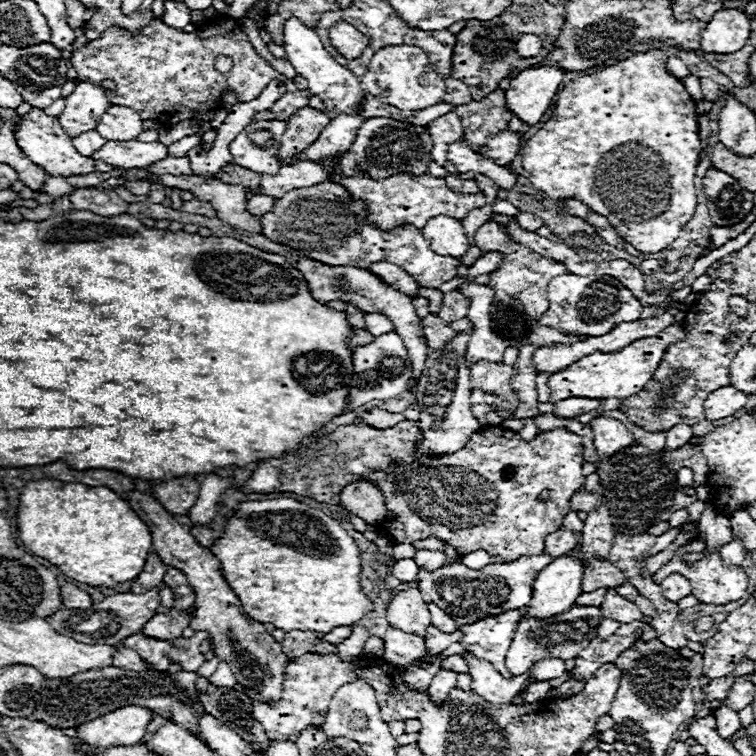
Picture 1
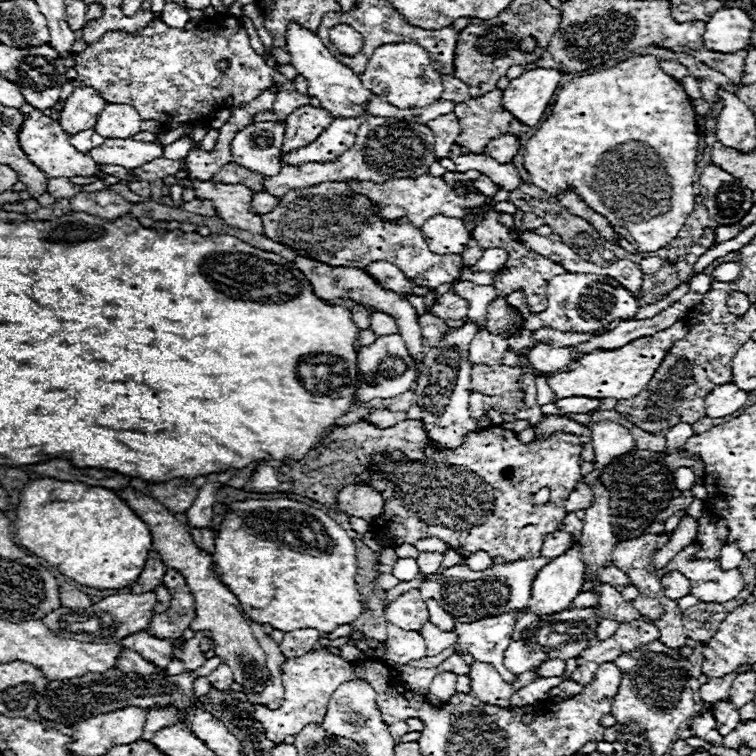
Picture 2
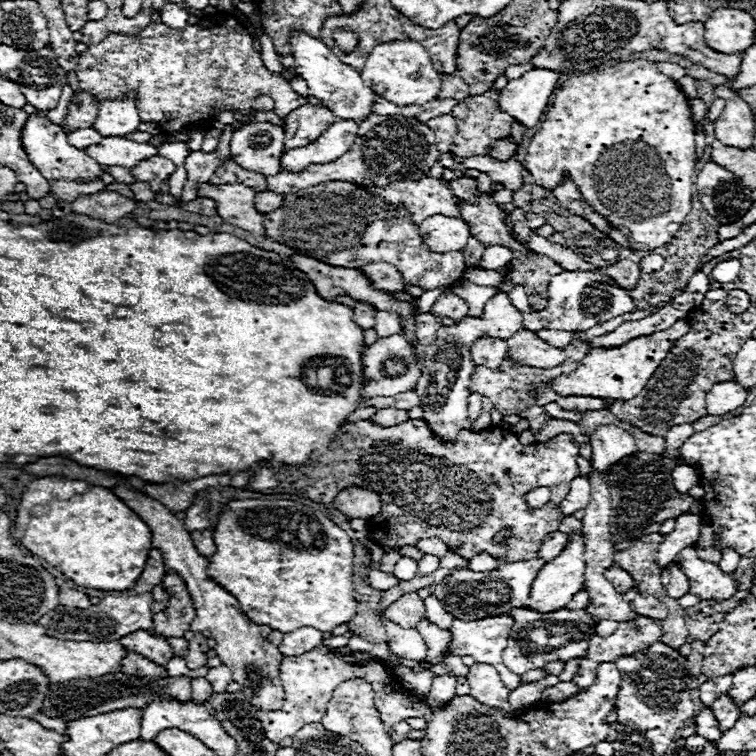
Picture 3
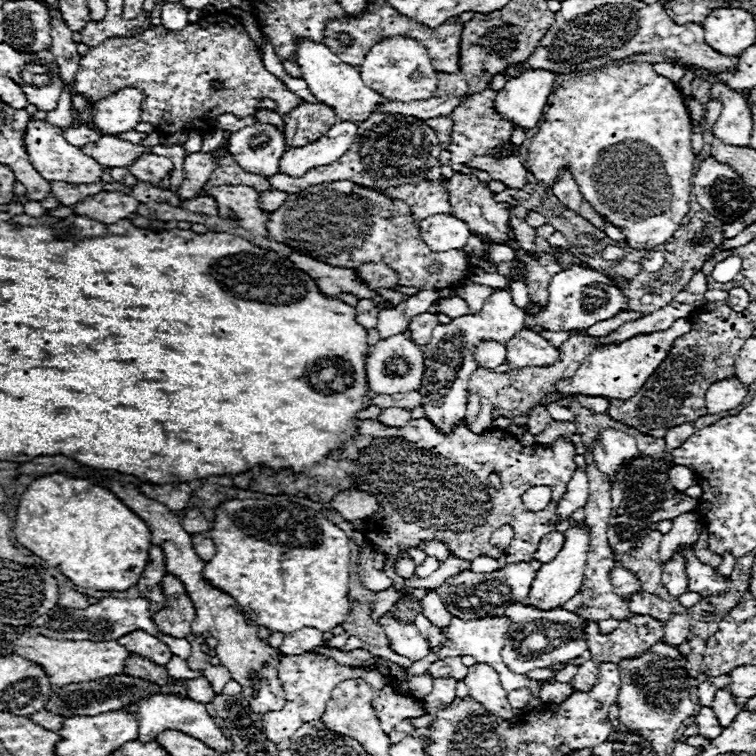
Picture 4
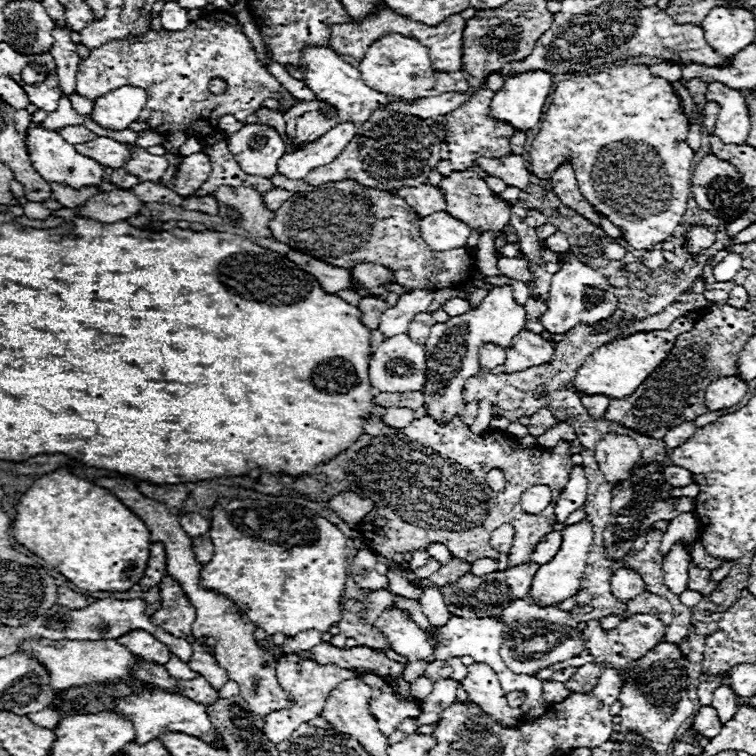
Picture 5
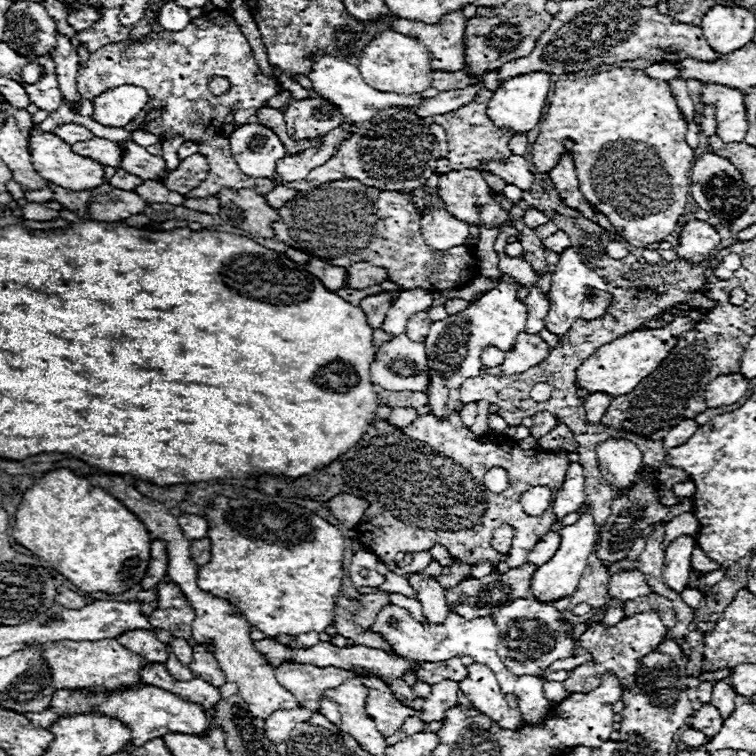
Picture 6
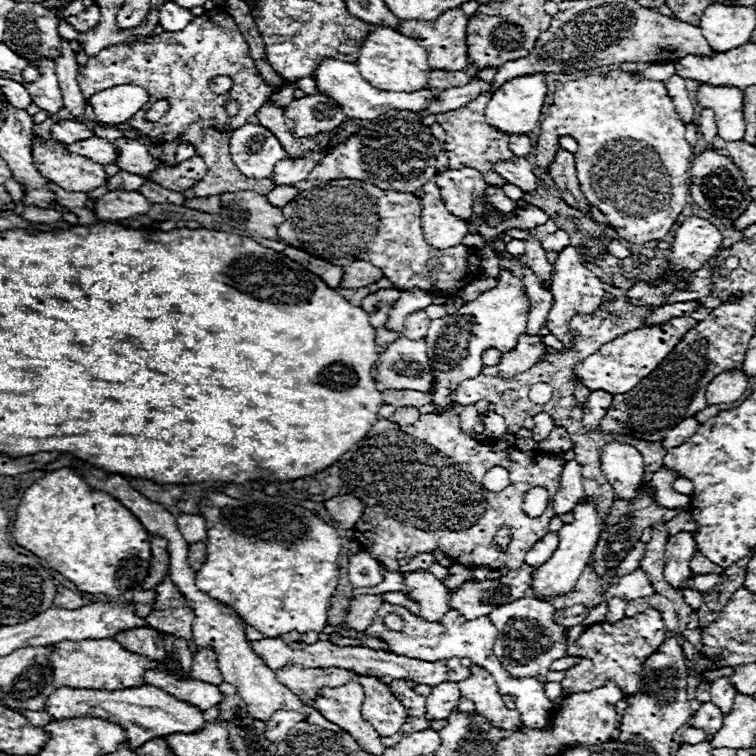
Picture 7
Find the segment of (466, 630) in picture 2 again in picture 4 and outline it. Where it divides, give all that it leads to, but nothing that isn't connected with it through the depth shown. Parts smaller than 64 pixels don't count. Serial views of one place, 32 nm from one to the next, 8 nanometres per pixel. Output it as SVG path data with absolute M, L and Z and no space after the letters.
M506 616L502 618L480 618L480 620L474 620L474 622L466 622L466 620L460 620L460 618L452 618L450 626L444 628L444 632L448 634L448 640L444 644L444 648L440 650L438 658L448 658L448 656L474 656L476 662L484 662L484 664L490 664L498 674L500 674L500 682L502 686L510 692L510 690L516 690L516 688L522 688L522 686L530 686L534 688L534 692L538 692L540 688L540 682L536 680L528 680L526 676L520 676L520 674L514 674L510 672L504 662L502 662L502 656L500 656L500 650L502 646L506 644L506 636L508 636L508 628L510 628L510 620Z

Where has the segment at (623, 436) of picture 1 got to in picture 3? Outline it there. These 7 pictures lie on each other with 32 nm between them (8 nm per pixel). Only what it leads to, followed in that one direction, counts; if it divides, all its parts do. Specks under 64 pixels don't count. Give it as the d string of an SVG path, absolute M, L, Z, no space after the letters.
M606 424L606 426L598 426L598 430L594 430L592 438L592 452L594 452L594 470L598 472L606 472L610 470L618 460L622 460L628 454L634 454L636 450L636 442L634 438L614 426L614 424Z

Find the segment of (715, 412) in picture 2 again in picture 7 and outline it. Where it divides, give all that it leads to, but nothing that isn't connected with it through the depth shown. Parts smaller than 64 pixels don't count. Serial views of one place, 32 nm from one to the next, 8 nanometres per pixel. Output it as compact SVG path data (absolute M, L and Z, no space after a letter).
M742 370L724 372L724 374L718 374L718 378L714 378L708 384L706 402L708 406L730 404L740 400L746 394L746 390L748 390L748 376Z

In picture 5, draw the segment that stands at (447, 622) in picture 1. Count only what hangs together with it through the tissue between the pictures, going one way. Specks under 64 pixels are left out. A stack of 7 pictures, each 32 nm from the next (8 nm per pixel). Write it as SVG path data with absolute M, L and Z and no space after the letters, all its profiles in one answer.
M424 588L424 594L420 598L420 606L422 606L424 616L434 626L444 626L450 620L450 612L446 610L440 588Z

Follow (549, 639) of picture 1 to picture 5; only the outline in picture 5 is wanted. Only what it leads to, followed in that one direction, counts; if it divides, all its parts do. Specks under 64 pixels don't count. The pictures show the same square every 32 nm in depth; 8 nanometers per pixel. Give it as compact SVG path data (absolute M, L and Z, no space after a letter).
M518 600L506 606L500 618L506 622L506 642L500 648L500 656L514 674L530 674L548 668L550 664L574 658L584 650L578 620L566 610L558 610L552 606L540 608L536 604Z

